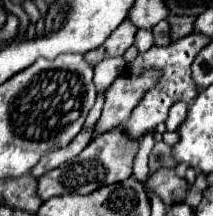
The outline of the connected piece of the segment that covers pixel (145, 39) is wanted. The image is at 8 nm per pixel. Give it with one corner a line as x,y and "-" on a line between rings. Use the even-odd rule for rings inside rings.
140,29
140,31
136,33
134,45
138,47
140,53
142,53
142,51
148,51
148,49
152,47
152,31
144,31
144,29

